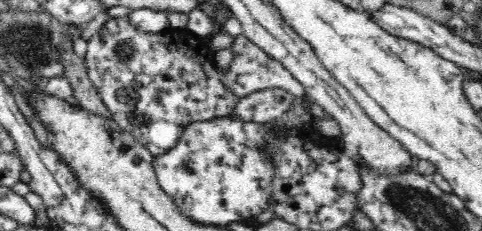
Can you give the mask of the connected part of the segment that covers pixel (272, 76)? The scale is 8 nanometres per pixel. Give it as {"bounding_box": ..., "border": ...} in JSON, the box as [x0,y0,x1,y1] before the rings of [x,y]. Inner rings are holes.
{"bounding_box":[221,33,306,101],"border":[[[242,33],[236,36],[231,52],[225,58],[230,62],[232,68],[228,76],[221,76],[221,79],[237,96],[243,98],[256,90],[266,89],[267,87],[281,87],[299,96],[299,99],[303,101],[306,99],[303,85],[299,84],[299,81],[296,81],[293,76],[289,75],[281,65],[269,58],[261,48],[253,44],[245,34]]]}

